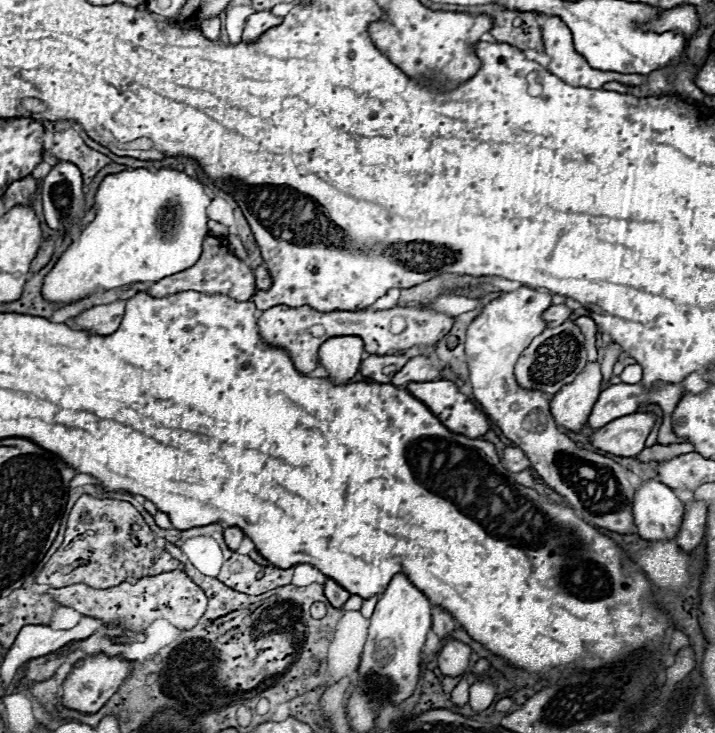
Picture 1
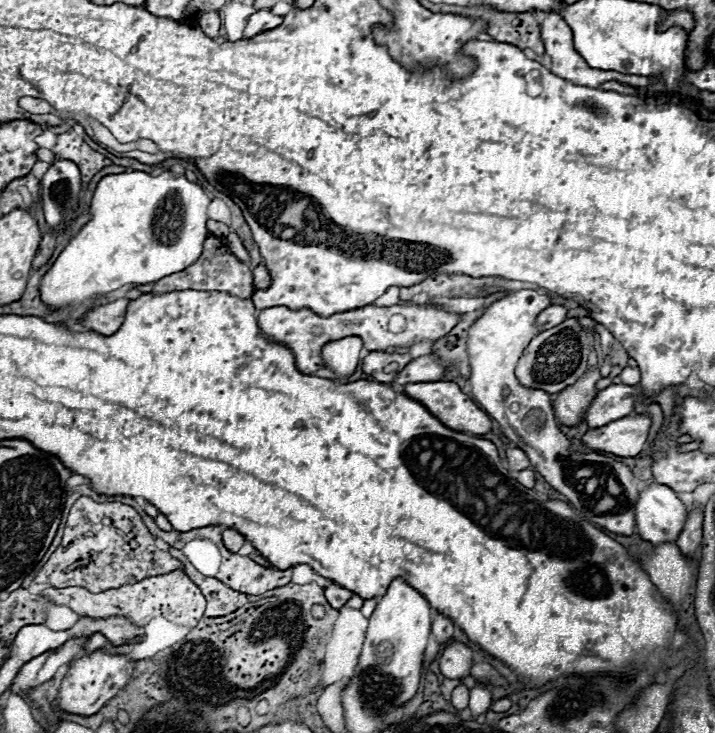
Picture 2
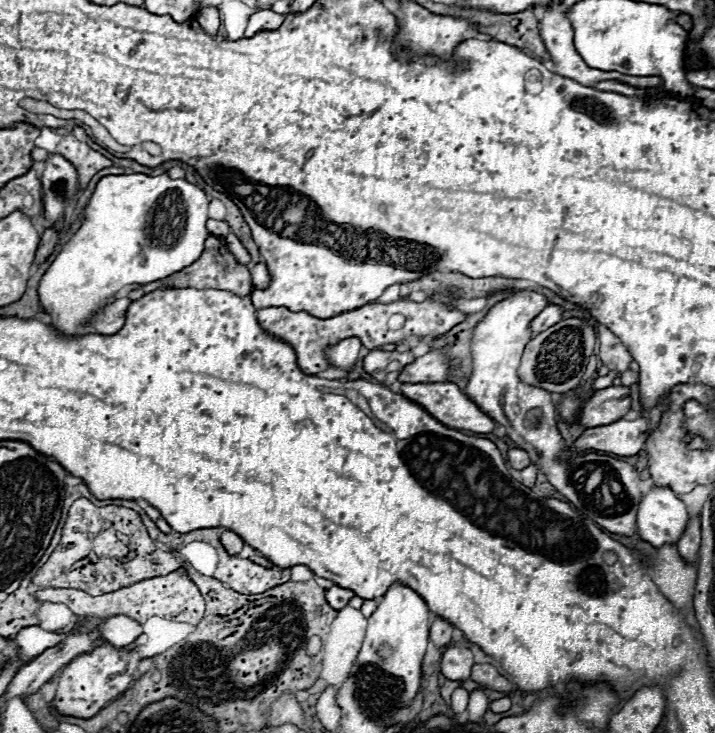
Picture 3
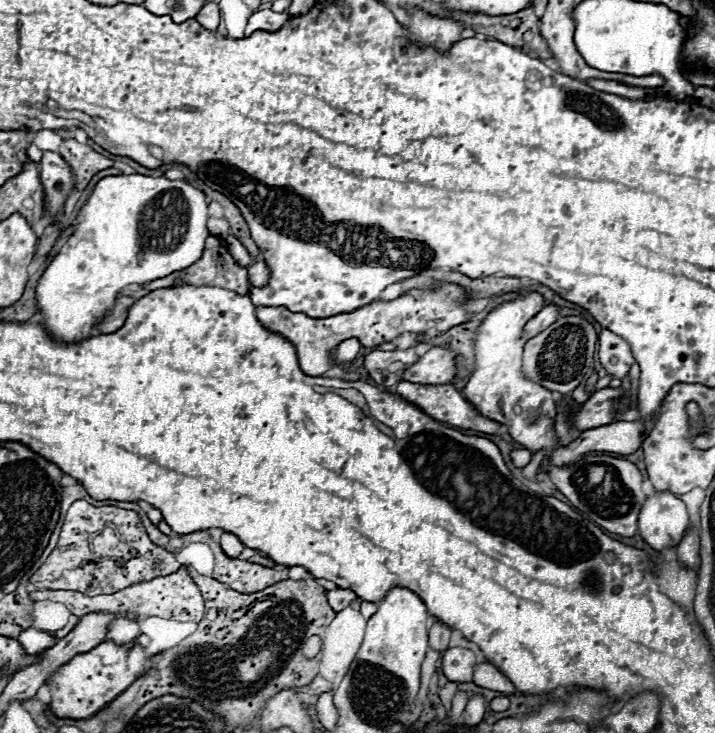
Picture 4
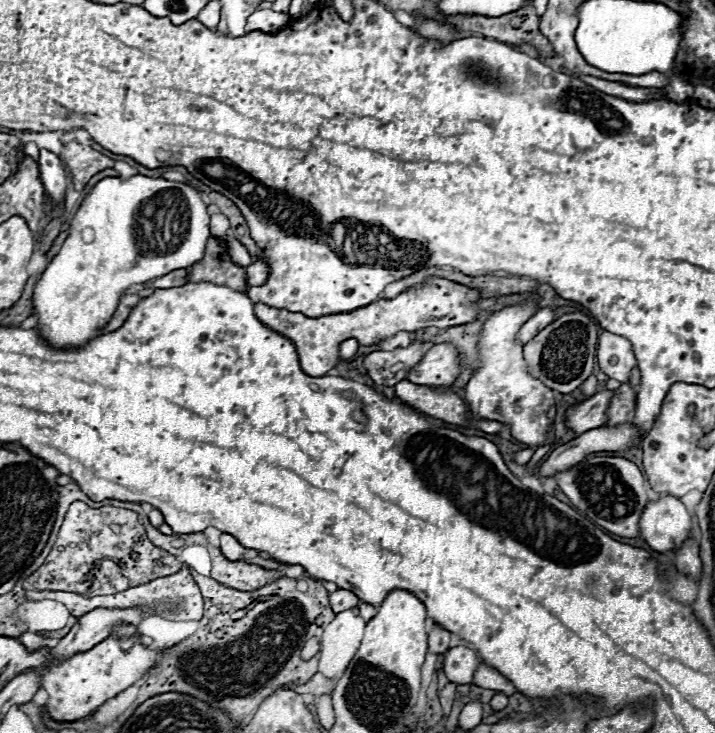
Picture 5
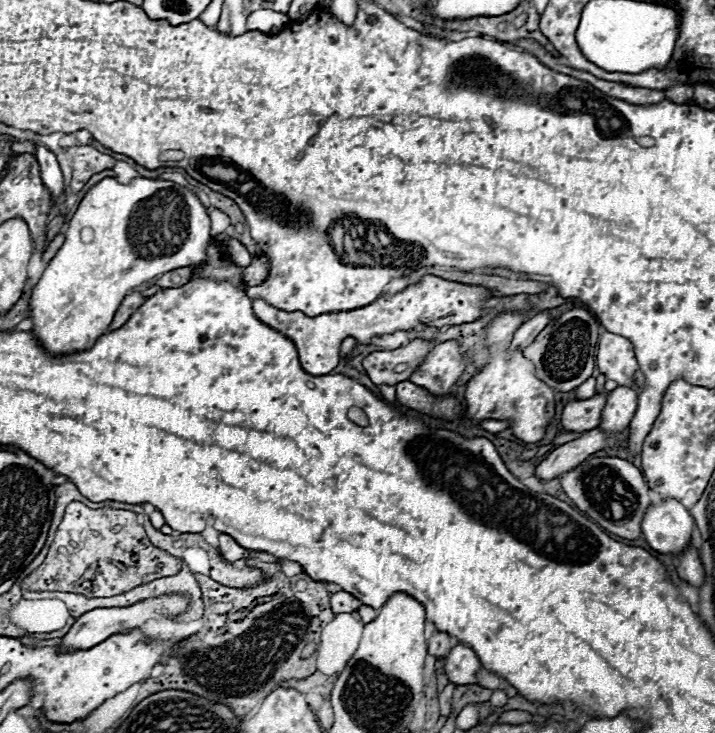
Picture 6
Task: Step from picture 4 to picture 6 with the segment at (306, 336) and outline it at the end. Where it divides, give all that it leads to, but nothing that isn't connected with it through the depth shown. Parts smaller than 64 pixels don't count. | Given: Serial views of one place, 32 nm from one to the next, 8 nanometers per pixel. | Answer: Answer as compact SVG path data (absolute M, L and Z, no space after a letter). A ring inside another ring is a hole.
M424 276L418 284L408 286L394 296L380 296L376 302L348 312L332 312L332 314L320 314L316 318L308 318L302 312L286 312L286 310L272 308L270 304L264 304L264 300L254 300L254 312L264 324L284 334L286 338L292 338L300 356L300 364L308 374L324 376L340 362L338 356L340 342L348 336L354 336L362 344L370 344L370 340L376 336L394 334L396 330L414 330L418 324L436 326L436 328L466 324L482 316L484 312L482 304L488 298L490 294L486 288L450 282L438 276Z

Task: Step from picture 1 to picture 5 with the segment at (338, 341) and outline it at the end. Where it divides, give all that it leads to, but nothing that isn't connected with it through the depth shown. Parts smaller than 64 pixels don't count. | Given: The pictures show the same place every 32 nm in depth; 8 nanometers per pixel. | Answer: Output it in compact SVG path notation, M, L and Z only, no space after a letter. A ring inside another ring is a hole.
M354 338L344 340L344 342L340 344L340 354L338 354L338 358L340 358L340 360L352 360L354 354L356 354L356 350L358 350L358 344L356 344L356 342L358 342L358 340L354 340Z

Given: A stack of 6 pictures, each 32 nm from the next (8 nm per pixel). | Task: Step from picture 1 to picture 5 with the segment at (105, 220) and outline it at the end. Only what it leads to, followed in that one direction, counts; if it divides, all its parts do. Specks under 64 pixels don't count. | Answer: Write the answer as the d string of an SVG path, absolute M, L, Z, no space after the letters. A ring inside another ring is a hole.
M140 174L126 180L116 176L100 180L78 208L70 224L70 236L34 288L34 314L38 316L38 328L44 332L44 338L56 348L82 346L98 336L96 332L100 332L100 328L110 320L124 288L156 280L172 270L188 268L200 262L210 236L210 214L206 208L208 206L204 204L202 194L182 182Z

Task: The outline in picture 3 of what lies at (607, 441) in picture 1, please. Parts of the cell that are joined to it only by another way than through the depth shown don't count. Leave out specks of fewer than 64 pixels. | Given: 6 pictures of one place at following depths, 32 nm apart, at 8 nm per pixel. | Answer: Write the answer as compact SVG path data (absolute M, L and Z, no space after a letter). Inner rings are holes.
M640 416L636 420L620 418L612 424L588 428L576 442L574 454L584 450L602 450L618 456L636 456L648 438L648 418Z

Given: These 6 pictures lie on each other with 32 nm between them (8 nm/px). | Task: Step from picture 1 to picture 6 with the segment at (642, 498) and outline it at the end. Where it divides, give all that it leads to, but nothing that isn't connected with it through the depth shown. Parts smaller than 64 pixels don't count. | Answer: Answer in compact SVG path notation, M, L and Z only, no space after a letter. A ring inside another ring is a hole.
M664 498L660 504L650 504L642 518L642 534L652 550L662 554L682 552L694 528L690 512L674 498Z

